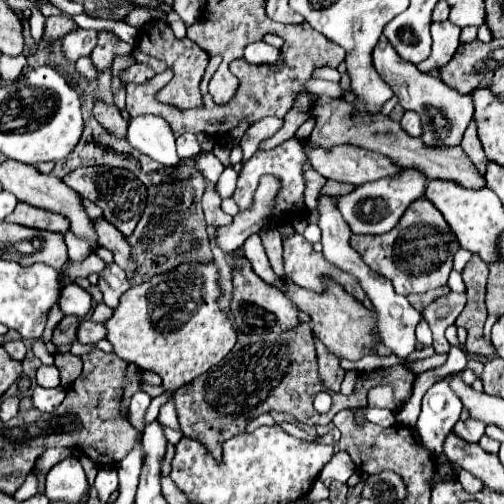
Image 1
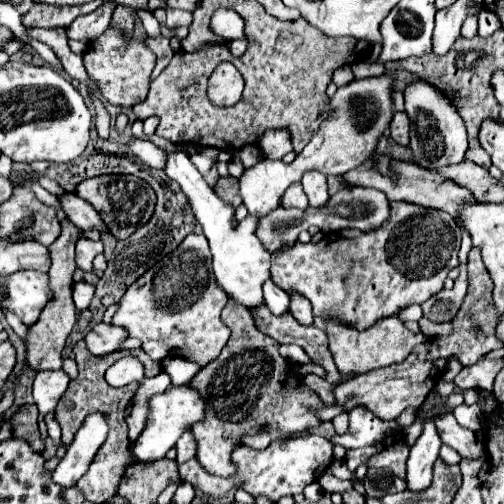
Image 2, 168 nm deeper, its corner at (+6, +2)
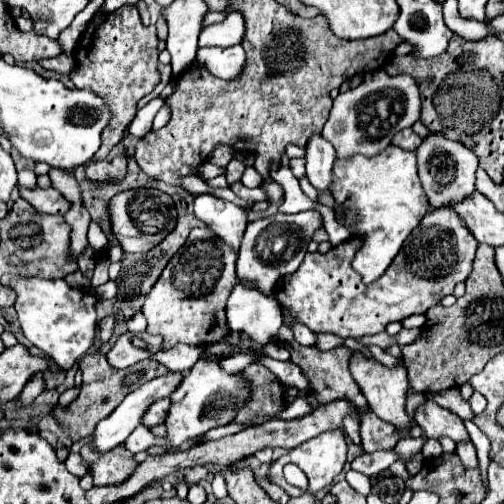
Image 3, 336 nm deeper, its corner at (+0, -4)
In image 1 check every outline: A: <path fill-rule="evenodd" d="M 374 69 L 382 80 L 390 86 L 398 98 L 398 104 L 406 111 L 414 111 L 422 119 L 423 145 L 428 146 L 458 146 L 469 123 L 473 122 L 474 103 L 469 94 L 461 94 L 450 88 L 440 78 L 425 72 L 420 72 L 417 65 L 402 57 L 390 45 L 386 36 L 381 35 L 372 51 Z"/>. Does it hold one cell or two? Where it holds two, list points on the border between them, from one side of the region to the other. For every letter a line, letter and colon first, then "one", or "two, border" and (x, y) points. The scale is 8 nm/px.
A: one

